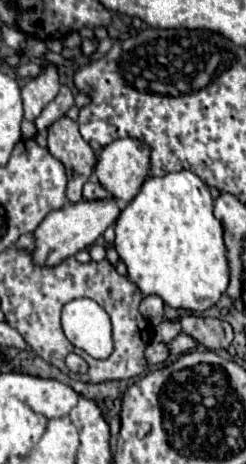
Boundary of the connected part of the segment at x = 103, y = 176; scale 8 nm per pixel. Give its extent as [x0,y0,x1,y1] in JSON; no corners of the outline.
[94,138,150,202]

